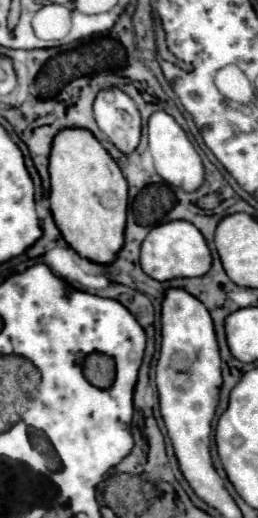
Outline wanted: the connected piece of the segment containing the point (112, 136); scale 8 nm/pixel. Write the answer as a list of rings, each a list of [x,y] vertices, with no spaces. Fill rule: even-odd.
[[[104,89],[94,101],[94,117],[100,131],[120,149],[132,153],[140,143],[142,121],[136,103],[120,89]]]

